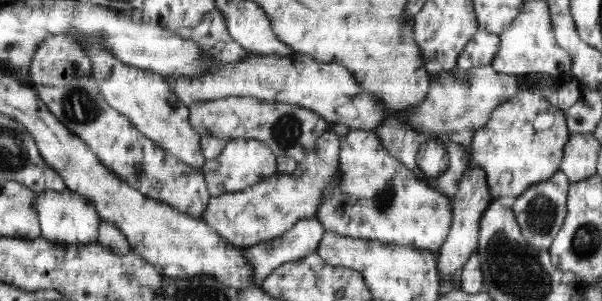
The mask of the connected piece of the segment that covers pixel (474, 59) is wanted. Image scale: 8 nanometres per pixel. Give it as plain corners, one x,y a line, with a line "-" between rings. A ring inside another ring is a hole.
478,28
474,37
458,54
456,66
468,70
469,68
490,65
492,58
498,53
499,47
500,38
498,35

